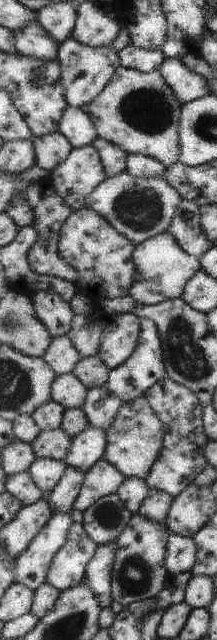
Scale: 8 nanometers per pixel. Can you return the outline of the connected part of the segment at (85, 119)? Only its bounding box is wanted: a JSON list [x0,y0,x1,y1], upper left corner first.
[61,106,100,148]

